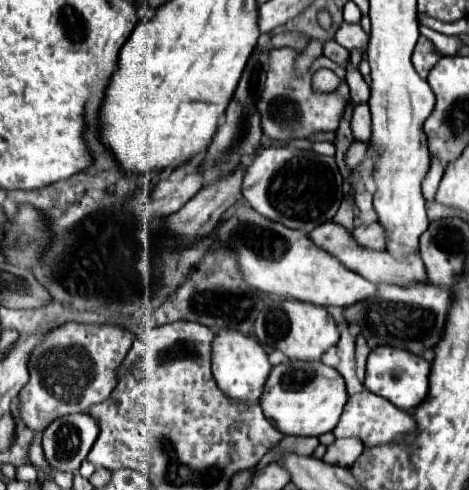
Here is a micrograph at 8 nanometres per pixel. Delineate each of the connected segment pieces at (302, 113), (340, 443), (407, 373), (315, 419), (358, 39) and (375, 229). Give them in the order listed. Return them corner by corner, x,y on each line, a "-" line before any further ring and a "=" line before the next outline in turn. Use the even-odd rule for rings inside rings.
275,48
271,50
271,68
267,74
265,90
261,94
261,100
257,102
257,112
261,116
261,130
265,136
273,140
297,140
297,138
309,138
313,132
335,132
339,128
339,120
345,112
345,106
349,104
349,86
345,84
345,68
329,60
327,56
319,56
311,68
305,72
305,76
295,76
295,60
299,52
293,48
-
319,68
333,70
343,82
341,86
331,92
315,92
311,88
311,76
=
341,438
335,440
331,446
327,446
323,460
333,466
351,468
355,460
361,456
361,452
363,452
363,444
357,438
=
377,346
371,350
367,358
367,376
365,376
365,388
373,394
379,394
387,398
391,404
395,404
399,410
411,412
415,410
429,392
429,368
431,364
423,360
417,354
411,354
409,350
399,350
395,346
=
287,360
273,366
271,374
265,380
265,390
259,402
265,418
269,418
283,434
321,436
337,426
343,406
347,402
347,390
345,380
335,368
325,366
319,360
=
343,22
339,26
339,30
335,32
335,40
347,50
353,50
353,48
363,48
365,50
365,46
369,42
369,36
363,32
363,28
359,24
=
375,220
371,224
361,224
353,230
353,236
357,238
357,242
361,246
369,246
369,248
375,248
375,250
381,250
385,248
387,244
387,232
381,228
381,224

